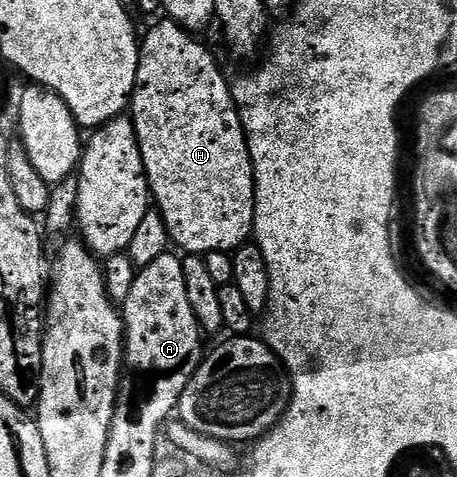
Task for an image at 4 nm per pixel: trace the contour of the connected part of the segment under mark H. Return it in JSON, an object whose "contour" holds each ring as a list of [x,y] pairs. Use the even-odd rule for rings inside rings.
{"contour":[[[161,19],[151,27],[140,41],[138,51],[138,70],[136,71],[136,87],[134,95],[130,98],[128,106],[129,116],[134,122],[134,130],[140,143],[140,155],[144,159],[144,171],[146,172],[146,181],[150,184],[150,195],[157,212],[162,214],[164,223],[170,232],[171,242],[179,250],[185,251],[190,255],[205,255],[212,251],[233,254],[235,249],[239,249],[251,240],[254,232],[254,168],[252,159],[248,151],[248,139],[242,126],[242,120],[238,114],[238,108],[234,102],[231,82],[226,82],[226,77],[222,74],[222,69],[218,66],[216,58],[210,54],[210,49],[190,30],[185,29],[183,25],[169,19]]]}

